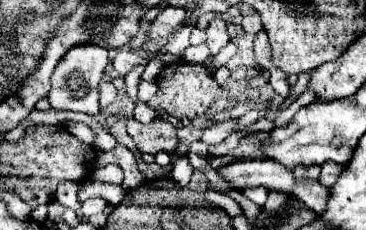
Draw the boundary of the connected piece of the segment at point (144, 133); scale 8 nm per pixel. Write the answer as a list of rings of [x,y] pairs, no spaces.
[[[159,117],[149,125],[143,125],[143,123],[137,123],[135,119],[129,119],[127,133],[133,137],[133,141],[137,143],[137,149],[141,153],[165,151],[171,155],[171,153],[175,153],[175,149],[179,145],[177,129]]]

